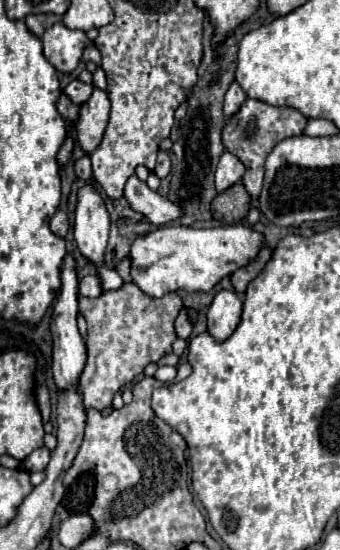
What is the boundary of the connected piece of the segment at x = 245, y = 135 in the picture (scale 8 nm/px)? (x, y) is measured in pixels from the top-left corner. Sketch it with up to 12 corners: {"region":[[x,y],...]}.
{"region":[[248,98],[226,120],[224,148],[246,166],[254,200],[266,156],[280,140],[302,136],[308,118]]}

